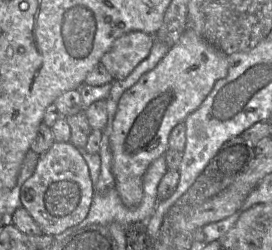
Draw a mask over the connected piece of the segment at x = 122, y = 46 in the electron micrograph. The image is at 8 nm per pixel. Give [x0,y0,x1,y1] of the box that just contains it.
[100,31,154,80]

